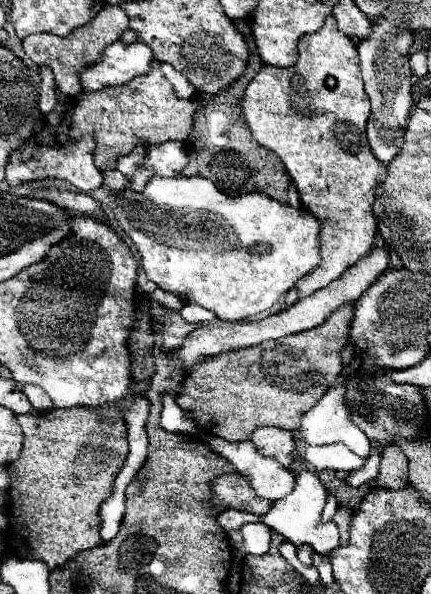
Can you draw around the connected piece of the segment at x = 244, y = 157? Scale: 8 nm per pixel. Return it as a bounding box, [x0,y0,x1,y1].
[181,20,291,204]

